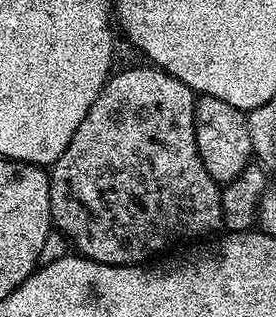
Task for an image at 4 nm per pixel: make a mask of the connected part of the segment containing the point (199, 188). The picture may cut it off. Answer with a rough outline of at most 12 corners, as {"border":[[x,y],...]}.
{"border":[[114,72],[48,170],[95,263],[216,234],[197,97]]}

